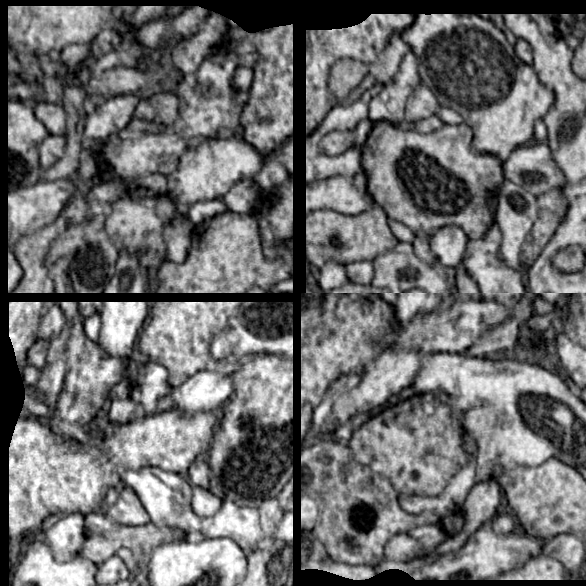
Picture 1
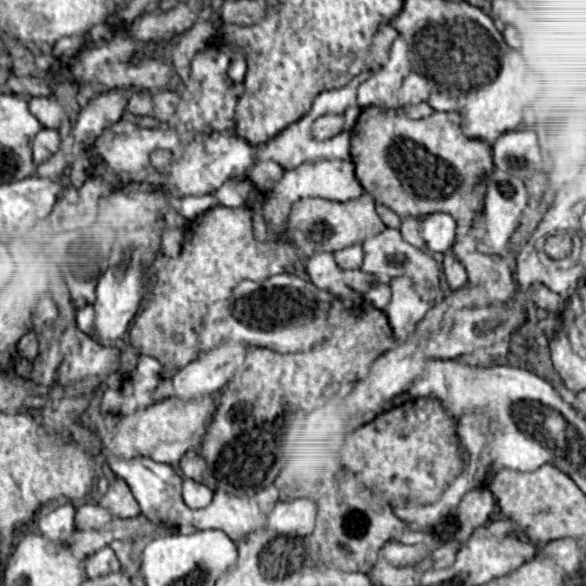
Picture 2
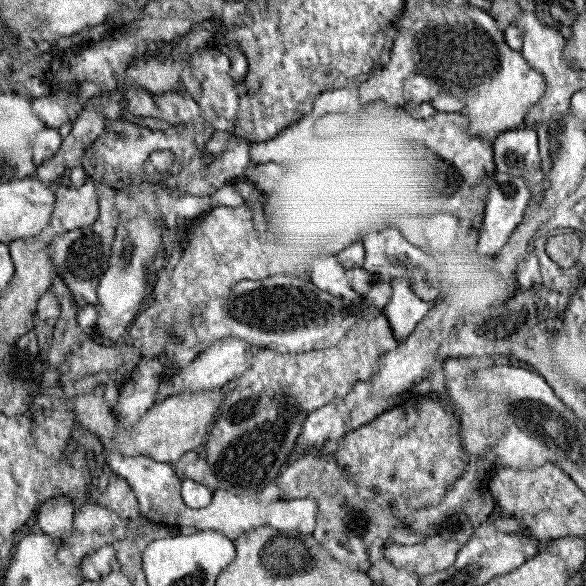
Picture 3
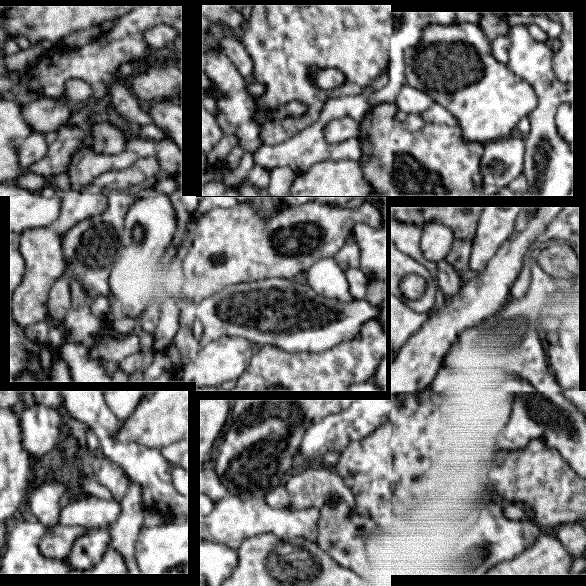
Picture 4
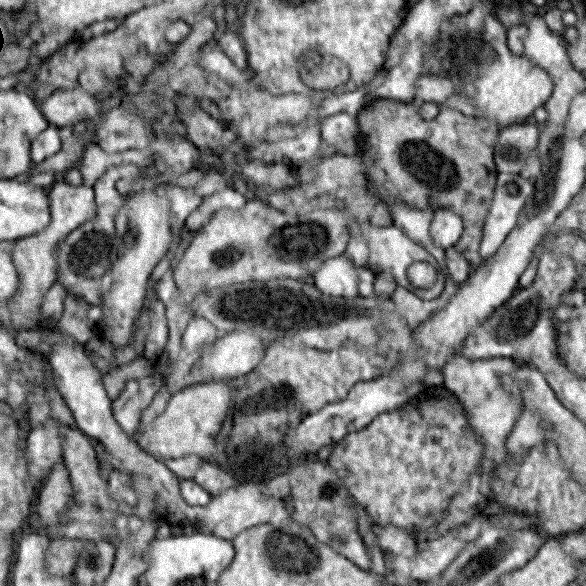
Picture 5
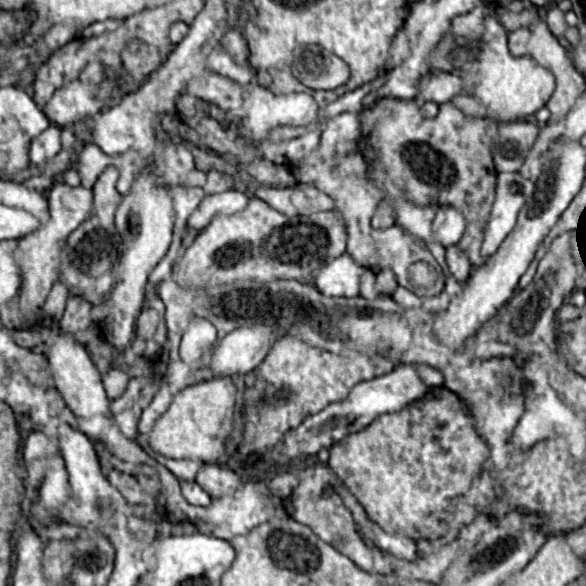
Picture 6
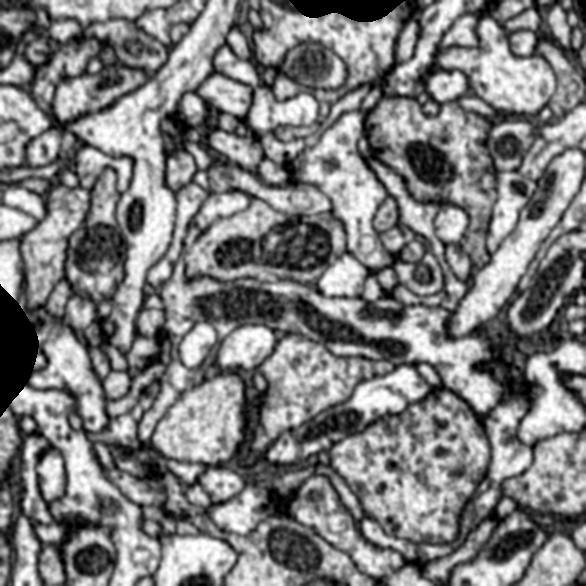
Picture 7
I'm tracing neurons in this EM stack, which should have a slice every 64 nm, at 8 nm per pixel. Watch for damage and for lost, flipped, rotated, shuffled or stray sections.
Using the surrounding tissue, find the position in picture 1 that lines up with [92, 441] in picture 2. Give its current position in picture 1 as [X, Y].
[101, 449]

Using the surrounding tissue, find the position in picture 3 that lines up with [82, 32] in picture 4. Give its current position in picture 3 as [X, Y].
[96, 26]

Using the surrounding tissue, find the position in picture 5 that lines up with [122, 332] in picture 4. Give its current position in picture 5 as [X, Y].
[113, 342]

